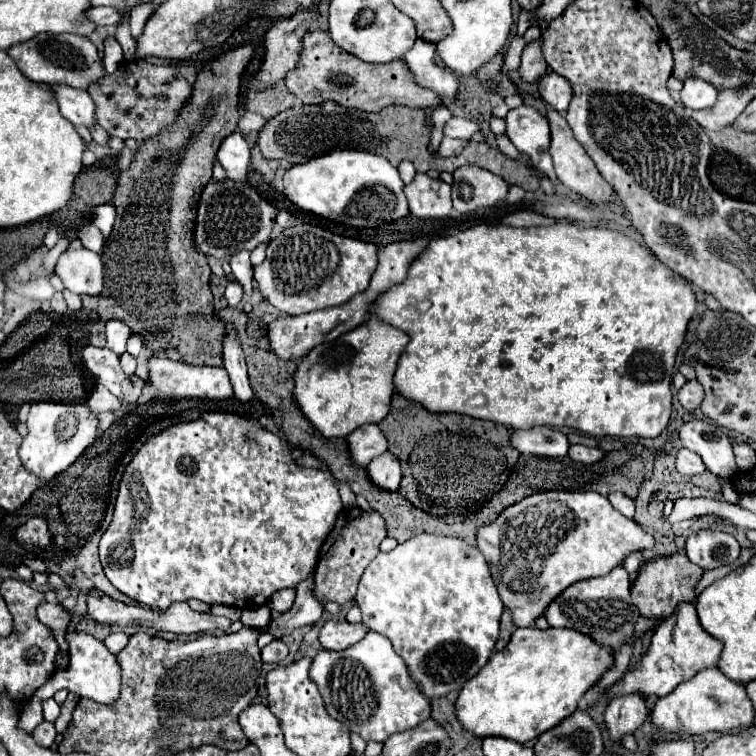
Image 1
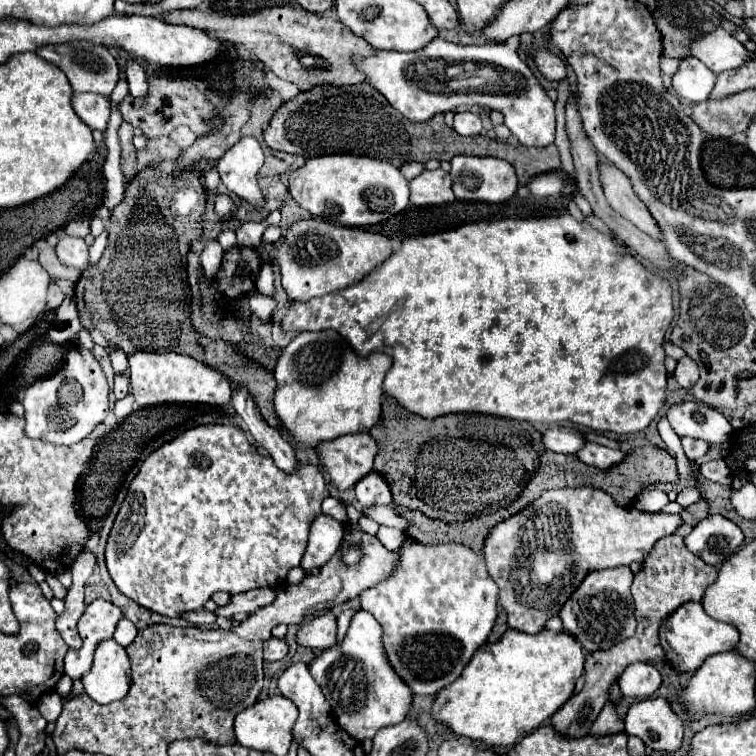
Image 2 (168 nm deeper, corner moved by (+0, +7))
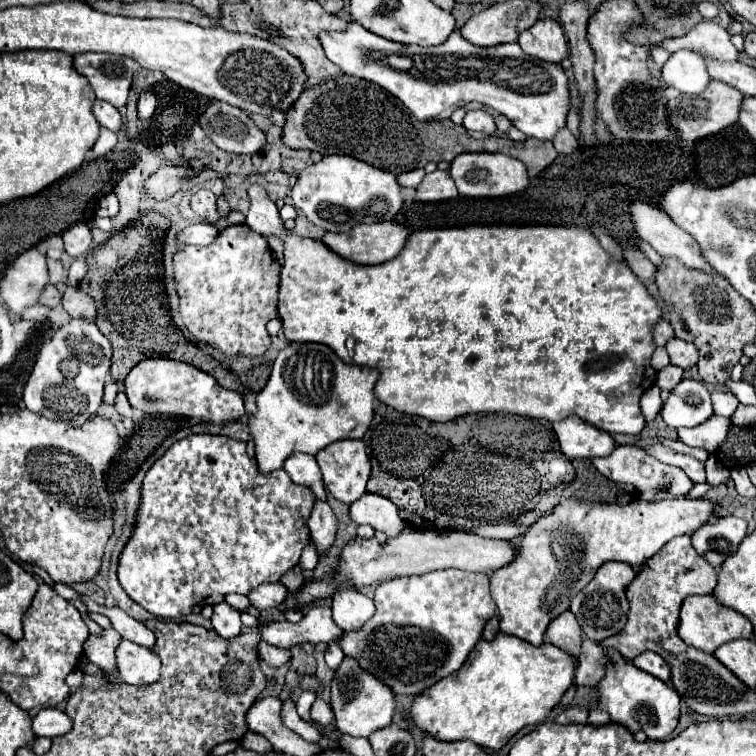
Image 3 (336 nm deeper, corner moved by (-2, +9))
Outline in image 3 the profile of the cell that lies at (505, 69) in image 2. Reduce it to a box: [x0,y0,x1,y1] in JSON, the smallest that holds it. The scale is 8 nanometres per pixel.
[320,22,570,140]

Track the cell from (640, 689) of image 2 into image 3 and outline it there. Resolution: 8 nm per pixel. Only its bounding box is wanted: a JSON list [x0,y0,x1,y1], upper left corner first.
[634,650,670,682]

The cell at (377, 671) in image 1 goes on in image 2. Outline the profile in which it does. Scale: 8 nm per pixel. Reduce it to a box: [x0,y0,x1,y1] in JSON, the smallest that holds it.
[308,610,414,742]

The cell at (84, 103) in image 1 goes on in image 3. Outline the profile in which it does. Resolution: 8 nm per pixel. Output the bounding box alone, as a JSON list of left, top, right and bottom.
[94,100,124,132]

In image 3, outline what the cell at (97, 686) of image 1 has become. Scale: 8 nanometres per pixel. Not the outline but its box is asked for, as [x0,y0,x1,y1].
[106,640,160,686]

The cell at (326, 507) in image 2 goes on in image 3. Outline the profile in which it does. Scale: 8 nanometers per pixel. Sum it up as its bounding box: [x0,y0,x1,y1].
[284,454,327,500]

